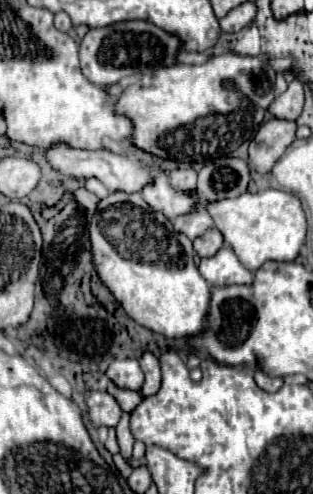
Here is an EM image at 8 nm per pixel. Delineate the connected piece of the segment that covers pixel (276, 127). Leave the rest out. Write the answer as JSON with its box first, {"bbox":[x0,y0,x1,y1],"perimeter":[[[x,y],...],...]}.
{"bbox":[249,119,297,173],"perimeter":[[[271,119],[261,125],[249,145],[249,163],[259,173],[271,171],[275,161],[295,141],[297,123],[287,119]]]}

